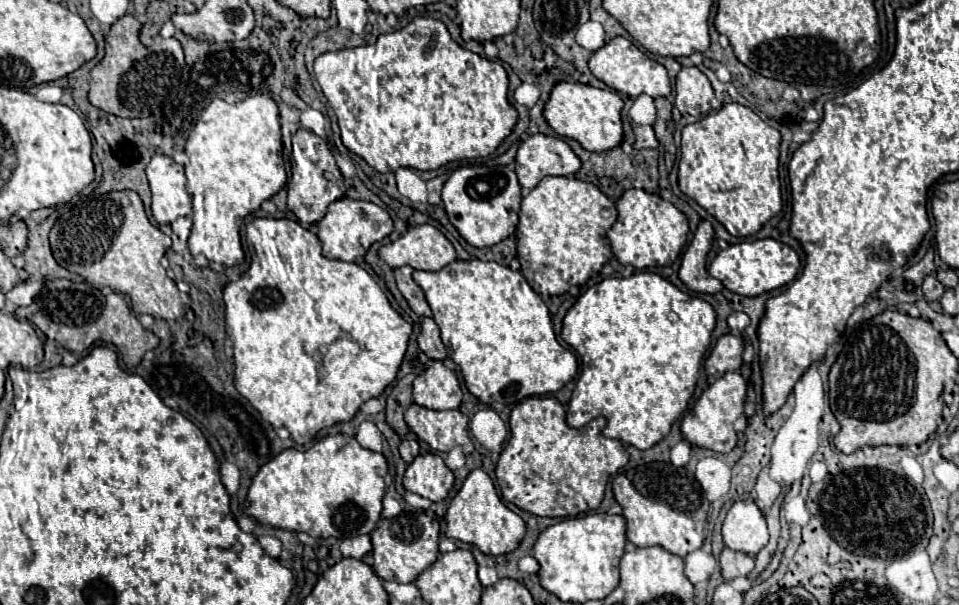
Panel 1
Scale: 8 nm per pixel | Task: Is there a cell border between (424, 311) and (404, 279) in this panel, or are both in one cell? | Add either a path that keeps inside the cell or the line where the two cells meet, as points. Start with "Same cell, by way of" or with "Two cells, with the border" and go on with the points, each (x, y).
Same cell, by way of (420, 301), (411, 283)

